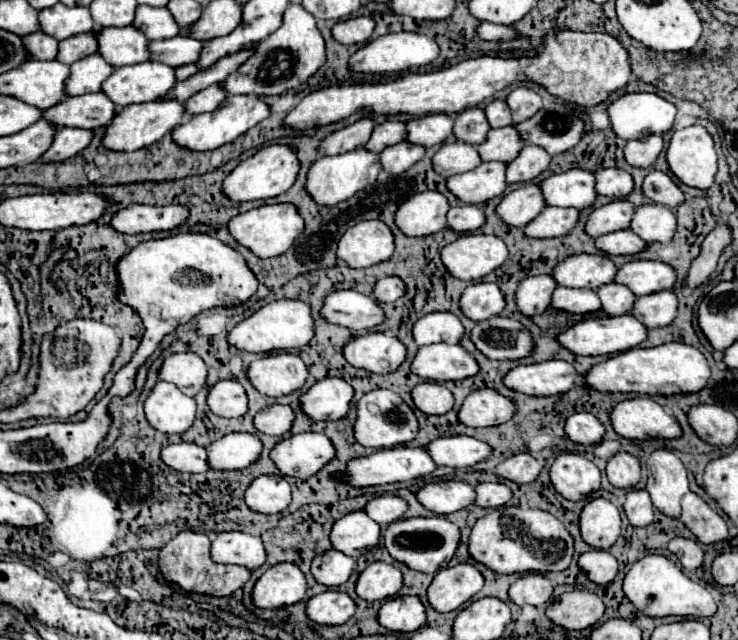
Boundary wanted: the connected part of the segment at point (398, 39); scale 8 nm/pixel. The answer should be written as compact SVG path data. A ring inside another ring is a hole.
M387 33L373 41L369 41L365 47L357 49L349 59L349 69L355 73L399 73L407 71L411 67L423 67L429 65L439 57L439 47L431 37L425 37L421 33Z

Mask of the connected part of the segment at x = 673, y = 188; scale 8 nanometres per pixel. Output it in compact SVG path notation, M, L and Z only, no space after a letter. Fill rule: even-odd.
M653 169L643 181L643 193L665 207L677 207L683 203L683 191L677 183L663 171Z

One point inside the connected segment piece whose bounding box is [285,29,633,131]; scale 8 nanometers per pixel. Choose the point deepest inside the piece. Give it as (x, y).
(583, 68)

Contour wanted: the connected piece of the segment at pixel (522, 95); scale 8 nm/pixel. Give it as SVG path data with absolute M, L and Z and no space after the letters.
M517 87L511 91L511 95L507 97L507 103L513 111L513 123L523 123L525 119L531 119L541 107L541 97L529 89L529 87Z

